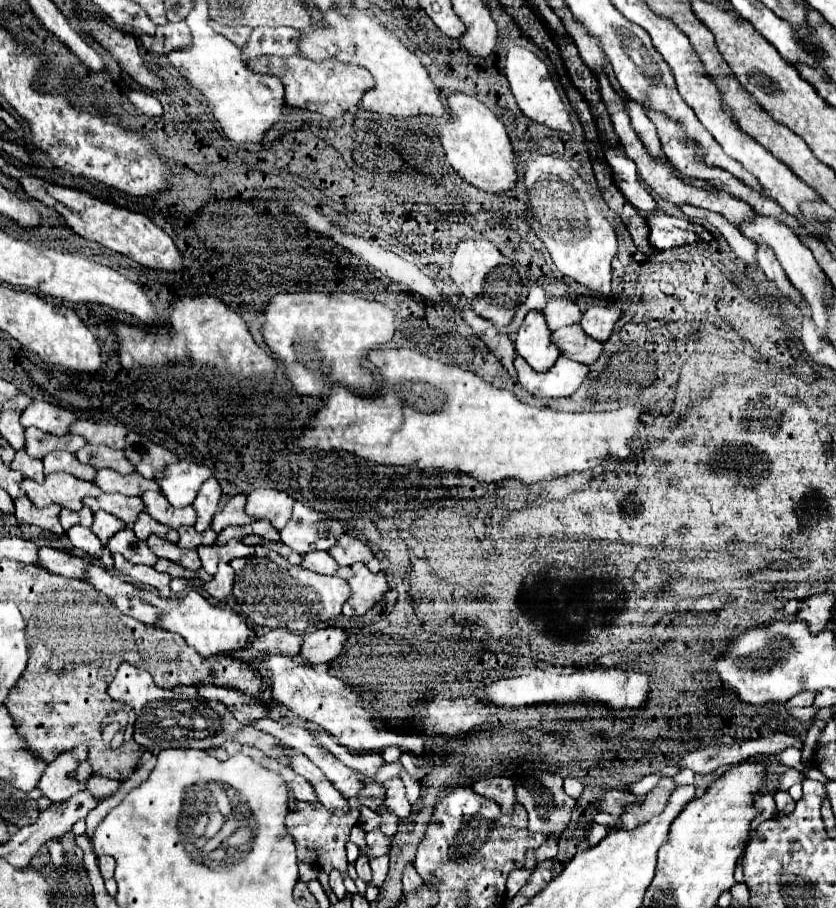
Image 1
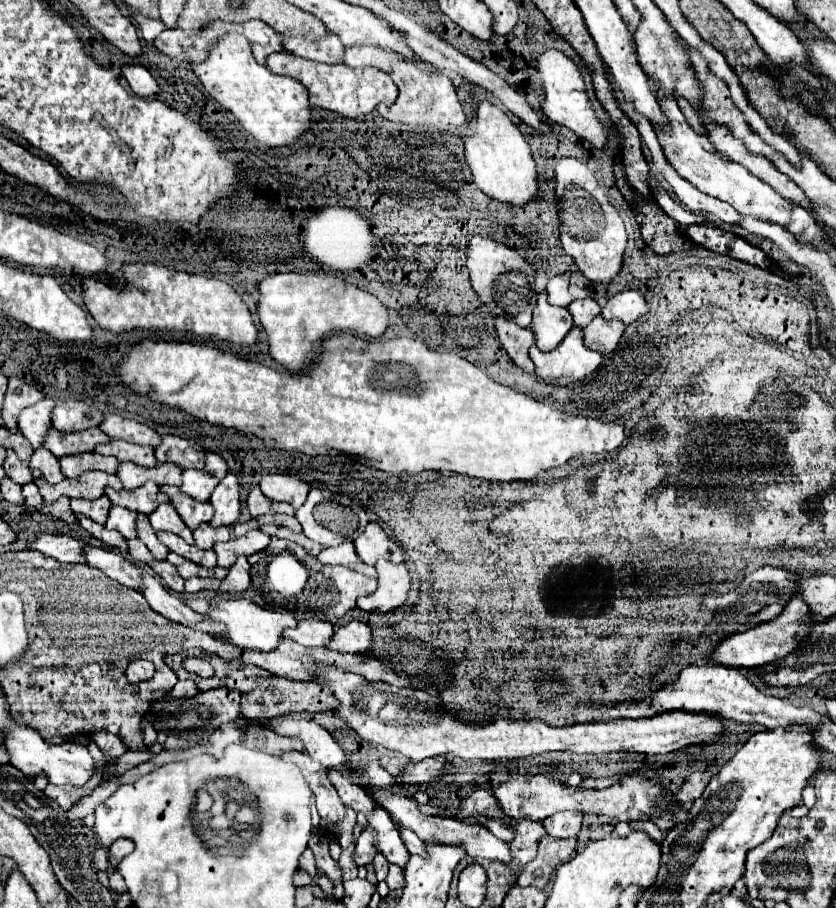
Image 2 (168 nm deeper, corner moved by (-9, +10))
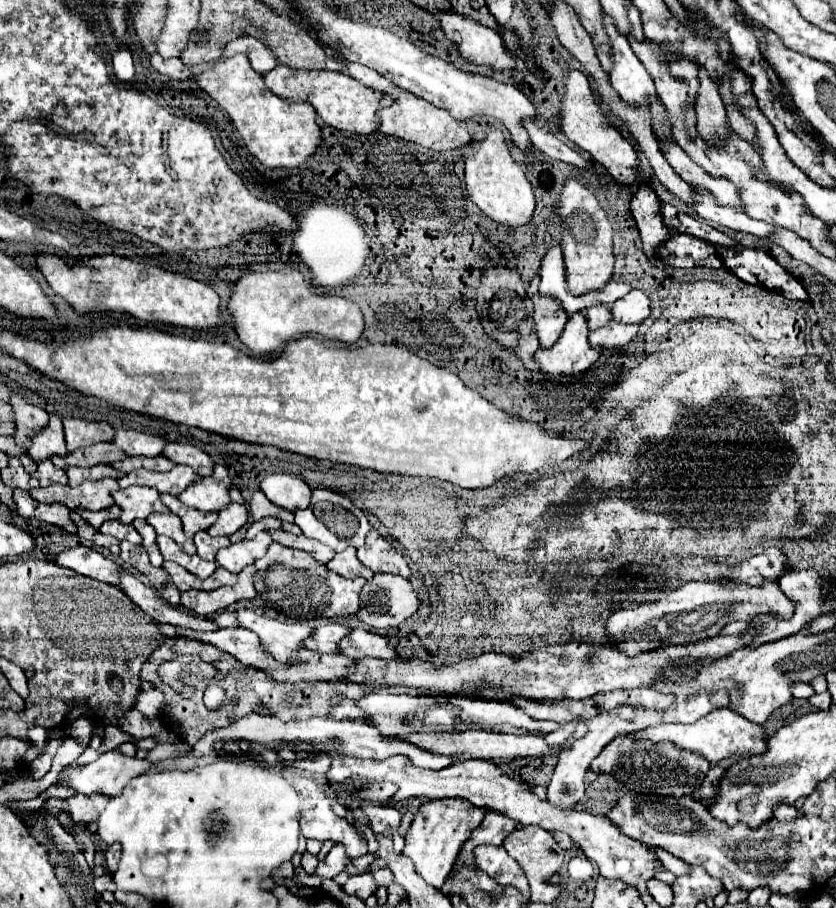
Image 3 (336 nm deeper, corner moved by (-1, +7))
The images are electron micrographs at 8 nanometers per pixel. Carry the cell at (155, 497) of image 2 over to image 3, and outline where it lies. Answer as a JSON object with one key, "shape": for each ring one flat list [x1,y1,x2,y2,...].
{"shape":[[129,486,113,494,115,504,121,508,119,522,131,524,137,518,147,518,151,512,169,512,167,506,159,500,159,492,147,486]]}

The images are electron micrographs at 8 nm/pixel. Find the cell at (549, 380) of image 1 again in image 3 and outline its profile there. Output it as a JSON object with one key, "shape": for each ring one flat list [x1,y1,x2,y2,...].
{"shape":[[571,314,555,346,547,350,537,350,533,354,541,372,551,376,573,376,585,372,591,364,595,364,601,354,601,348,591,348,587,342,587,334,589,330,583,314]]}

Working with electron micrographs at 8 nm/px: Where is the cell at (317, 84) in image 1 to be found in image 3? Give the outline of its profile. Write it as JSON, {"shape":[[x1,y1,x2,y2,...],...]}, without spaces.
{"shape":[[277,64,273,70,269,70,265,76,265,86,287,100,301,100,309,102,317,116,337,130,349,130,357,134,371,134,379,128,379,110,385,104,385,94,377,92,373,88,365,88,365,84,359,84,345,72,329,72,329,70,295,70,285,64]]}

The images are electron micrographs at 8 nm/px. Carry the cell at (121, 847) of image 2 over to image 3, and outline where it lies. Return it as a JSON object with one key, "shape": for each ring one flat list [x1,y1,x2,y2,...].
{"shape":[[111,844,105,850,105,860,107,860,107,870,113,874,117,870,119,864,119,856,121,856,121,844]]}

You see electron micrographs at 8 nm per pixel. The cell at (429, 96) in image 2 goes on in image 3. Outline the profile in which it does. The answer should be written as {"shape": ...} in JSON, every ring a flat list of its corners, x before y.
{"shape":[[351,62,351,64,347,64,347,74,369,88,375,88,375,90,381,90,381,92,393,96,393,100,395,100,393,106,385,108,381,114,379,130,383,134,421,144,433,152,447,152,447,150,453,150,453,148,459,148,459,146,471,142,471,136,469,136,465,124,453,120,453,116,449,116,449,112,445,112,445,108,437,108,437,106,429,104,427,100,423,100,411,92,405,92,403,88,397,88,393,82,385,80,385,76,381,76,379,72,373,72,373,68,365,68,363,64]]}

